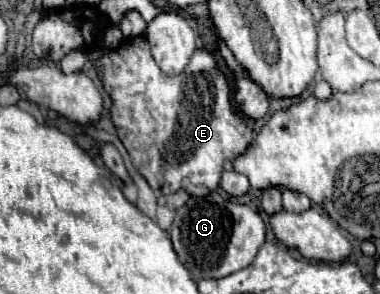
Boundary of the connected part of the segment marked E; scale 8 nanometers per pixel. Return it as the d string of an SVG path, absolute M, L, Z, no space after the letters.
M132 37L124 39L118 49L104 53L94 63L94 69L106 93L112 97L112 121L118 137L130 153L136 169L146 177L152 189L158 187L162 193L184 189L194 197L204 197L218 187L224 161L236 159L252 143L252 129L234 107L232 87L208 49L198 49L180 75L166 75L156 65L146 37Z

